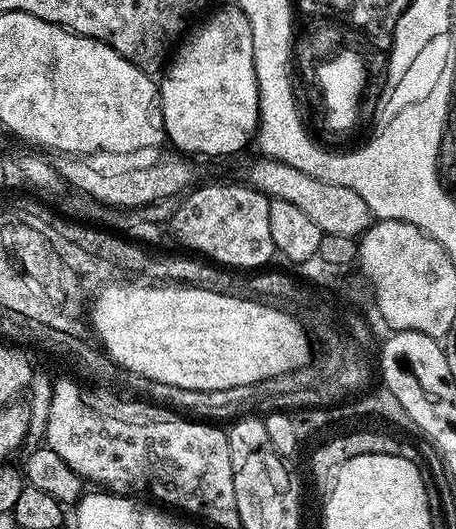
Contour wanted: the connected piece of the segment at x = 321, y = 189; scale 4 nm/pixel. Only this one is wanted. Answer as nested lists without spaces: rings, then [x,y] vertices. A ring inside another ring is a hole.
[[[259,155],[246,168],[245,183],[263,192],[271,200],[292,202],[301,212],[308,214],[316,226],[320,226],[323,234],[344,234],[355,238],[370,227],[372,217],[368,204],[360,194],[348,190],[348,186],[336,186],[332,182],[324,182],[320,178],[312,178],[312,174],[304,174],[304,170],[296,170],[296,166],[288,166],[288,162],[280,162],[271,156]]]

